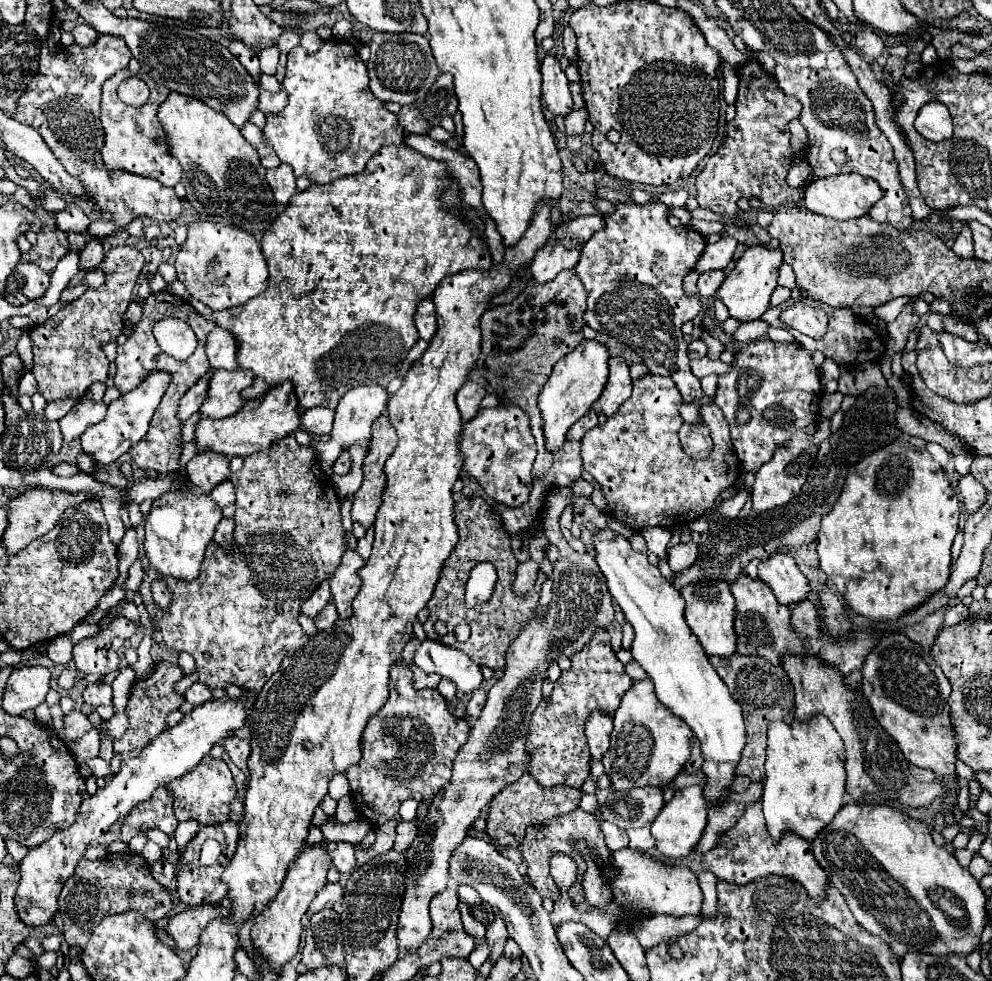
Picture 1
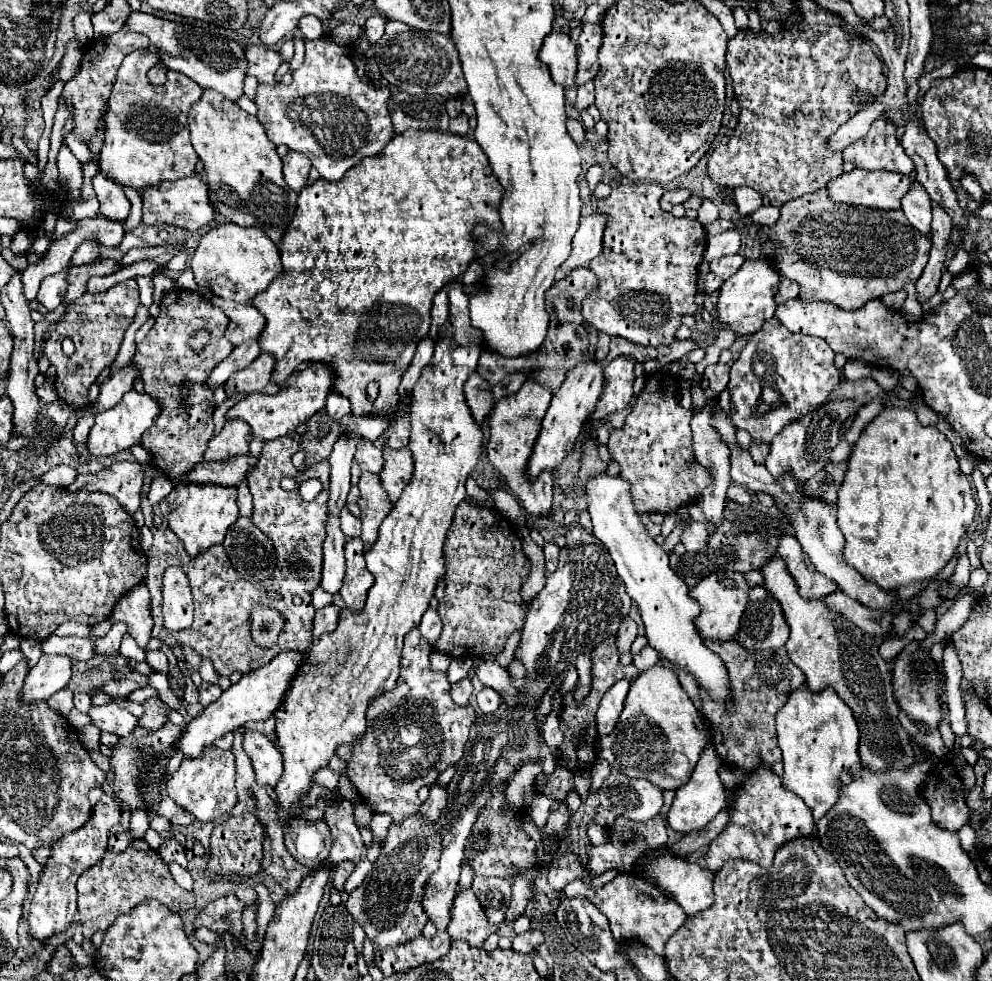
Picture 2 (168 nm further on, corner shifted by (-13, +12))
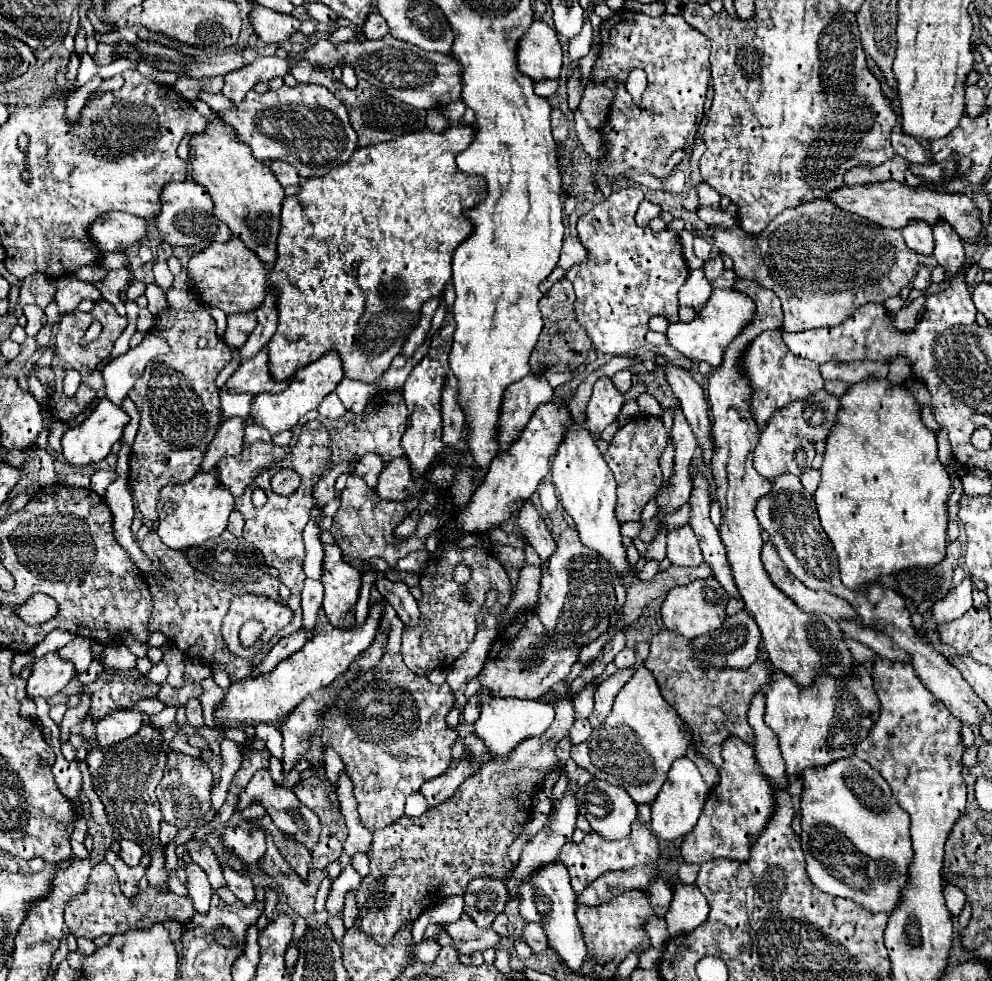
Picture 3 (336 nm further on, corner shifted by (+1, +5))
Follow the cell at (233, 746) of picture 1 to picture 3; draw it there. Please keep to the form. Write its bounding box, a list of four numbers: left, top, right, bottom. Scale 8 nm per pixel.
[238,770,322,850]

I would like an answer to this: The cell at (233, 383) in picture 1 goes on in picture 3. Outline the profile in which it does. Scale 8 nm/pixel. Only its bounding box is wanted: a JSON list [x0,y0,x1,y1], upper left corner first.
[226,348,288,394]

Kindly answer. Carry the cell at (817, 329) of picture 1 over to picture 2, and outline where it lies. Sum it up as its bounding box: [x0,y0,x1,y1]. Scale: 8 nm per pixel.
[728,319,840,443]

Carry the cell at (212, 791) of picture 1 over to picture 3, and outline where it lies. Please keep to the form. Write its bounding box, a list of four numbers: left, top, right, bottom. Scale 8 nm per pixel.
[156,752,212,828]

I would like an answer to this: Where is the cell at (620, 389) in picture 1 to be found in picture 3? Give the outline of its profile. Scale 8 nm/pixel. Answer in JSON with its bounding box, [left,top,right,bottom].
[586,378,624,436]

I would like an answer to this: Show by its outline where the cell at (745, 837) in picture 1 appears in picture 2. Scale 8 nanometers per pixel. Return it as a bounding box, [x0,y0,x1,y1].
[706,769,816,871]

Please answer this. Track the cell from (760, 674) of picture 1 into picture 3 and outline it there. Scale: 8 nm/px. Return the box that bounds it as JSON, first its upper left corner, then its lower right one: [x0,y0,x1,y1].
[644,630,774,768]

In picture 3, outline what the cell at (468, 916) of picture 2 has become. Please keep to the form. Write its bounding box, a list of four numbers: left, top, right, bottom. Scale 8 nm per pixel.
[444,914,500,954]

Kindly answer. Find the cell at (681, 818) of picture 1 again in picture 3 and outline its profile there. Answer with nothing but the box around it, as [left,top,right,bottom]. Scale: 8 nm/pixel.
[652,758,708,840]

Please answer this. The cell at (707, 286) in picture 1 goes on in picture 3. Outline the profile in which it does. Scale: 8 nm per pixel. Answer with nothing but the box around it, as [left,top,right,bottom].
[704,254,724,280]

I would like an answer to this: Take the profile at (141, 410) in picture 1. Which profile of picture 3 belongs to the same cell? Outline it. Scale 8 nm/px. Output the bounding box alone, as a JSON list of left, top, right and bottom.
[62,400,128,466]

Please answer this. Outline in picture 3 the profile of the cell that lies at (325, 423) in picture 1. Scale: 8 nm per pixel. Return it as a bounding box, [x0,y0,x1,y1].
[318,392,346,420]

